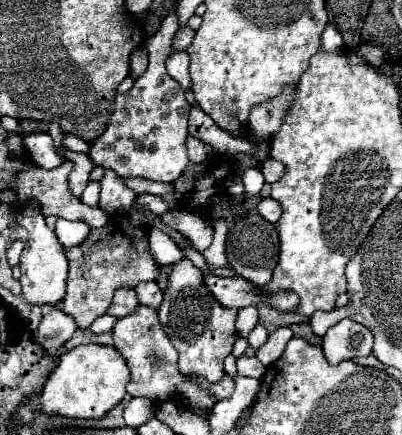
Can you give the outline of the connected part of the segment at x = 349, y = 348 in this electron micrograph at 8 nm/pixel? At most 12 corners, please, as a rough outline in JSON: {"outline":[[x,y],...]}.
{"outline":[[351,319],[323,337],[331,365],[371,353],[371,331]]}

